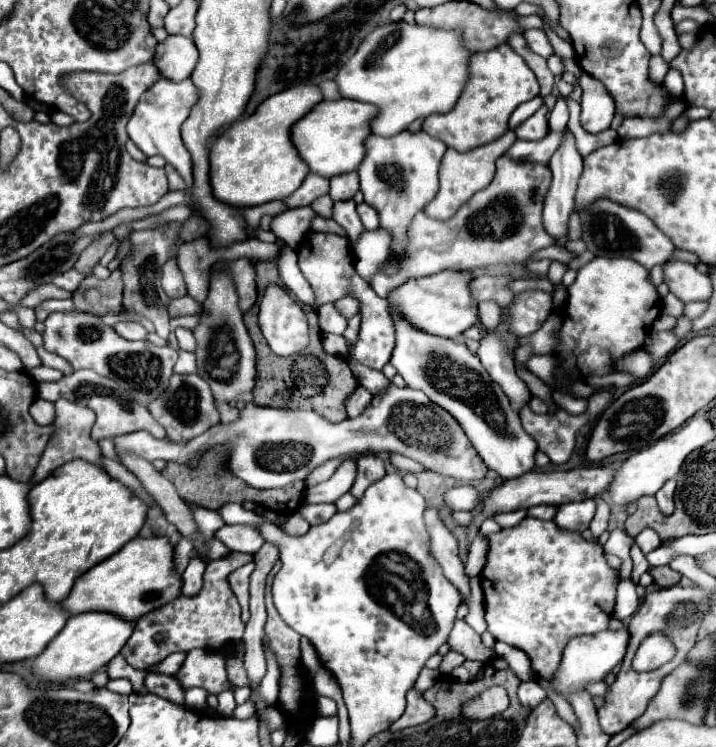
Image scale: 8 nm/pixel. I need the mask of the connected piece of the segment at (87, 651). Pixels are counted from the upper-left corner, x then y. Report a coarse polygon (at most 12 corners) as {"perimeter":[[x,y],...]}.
{"perimeter":[[72,615],[32,663],[46,681],[86,679],[120,653],[134,621]]}

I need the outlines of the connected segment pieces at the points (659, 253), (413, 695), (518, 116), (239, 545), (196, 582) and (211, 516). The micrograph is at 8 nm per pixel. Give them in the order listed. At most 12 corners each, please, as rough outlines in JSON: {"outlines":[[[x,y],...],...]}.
{"outlines":[[[596,199],[582,207],[594,255],[666,263],[670,239],[638,209]],[[408,693],[408,707],[390,729],[414,727],[434,717],[422,693]],[[542,97],[522,105],[510,117],[510,129],[516,129],[544,105]],[[224,525],[220,537],[232,551],[256,553],[264,537],[254,525]],[[192,559],[184,571],[184,595],[202,589],[206,565]],[[206,507],[192,509],[200,533],[214,539],[222,517]]]}

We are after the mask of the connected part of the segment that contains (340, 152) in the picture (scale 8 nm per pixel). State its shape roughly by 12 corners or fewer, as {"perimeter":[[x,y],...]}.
{"perimeter":[[322,101],[292,139],[312,173],[356,171],[378,107]]}

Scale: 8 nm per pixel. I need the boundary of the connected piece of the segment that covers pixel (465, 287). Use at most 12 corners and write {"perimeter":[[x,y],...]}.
{"perimeter":[[440,271],[388,297],[422,331],[458,339],[476,325],[472,275]]}

